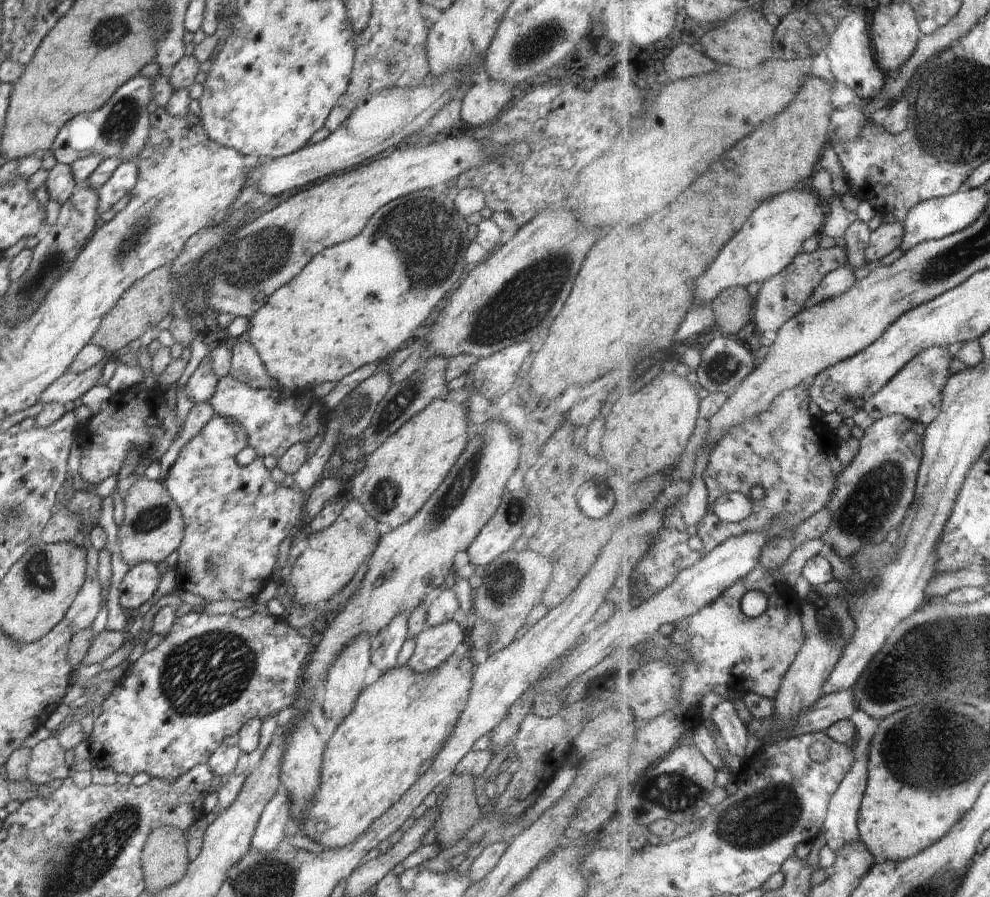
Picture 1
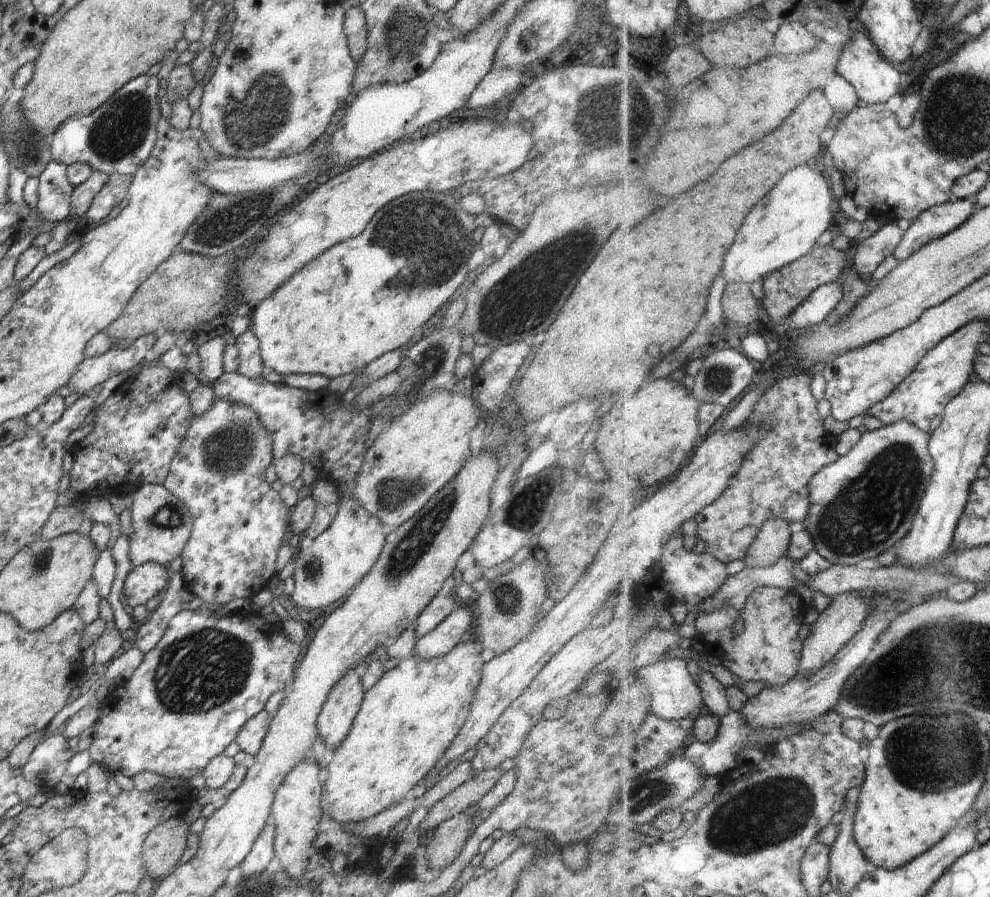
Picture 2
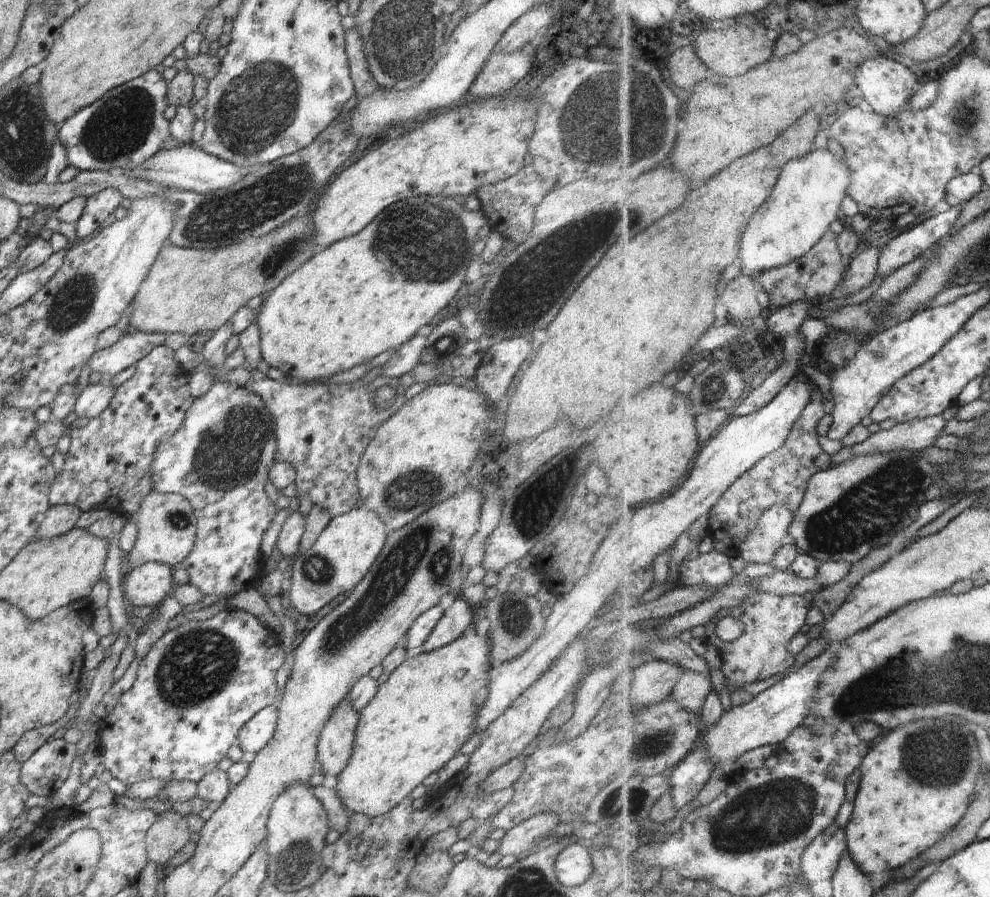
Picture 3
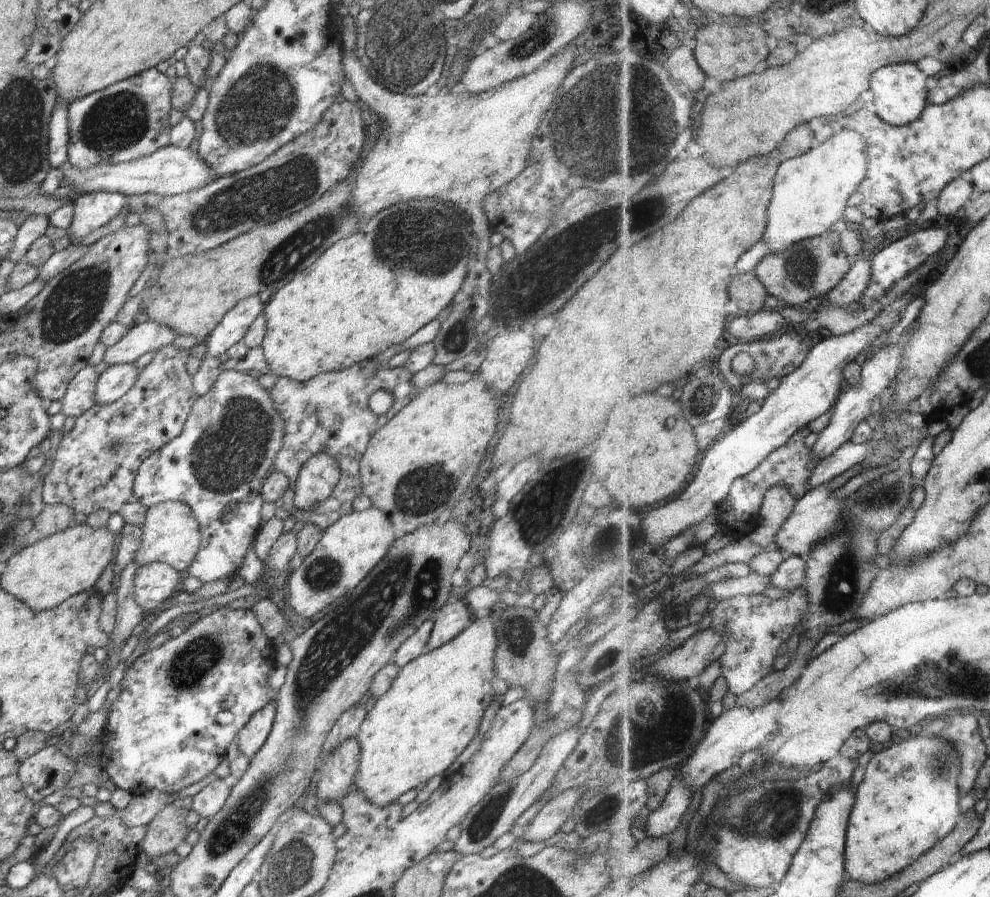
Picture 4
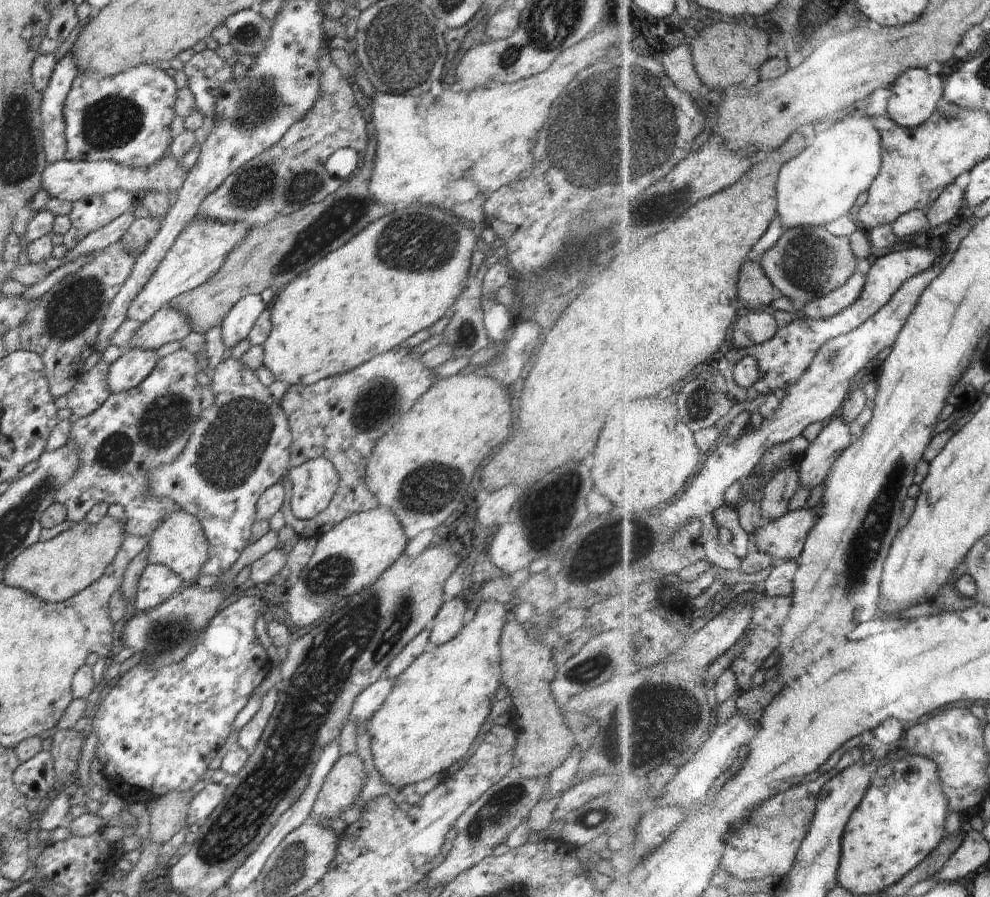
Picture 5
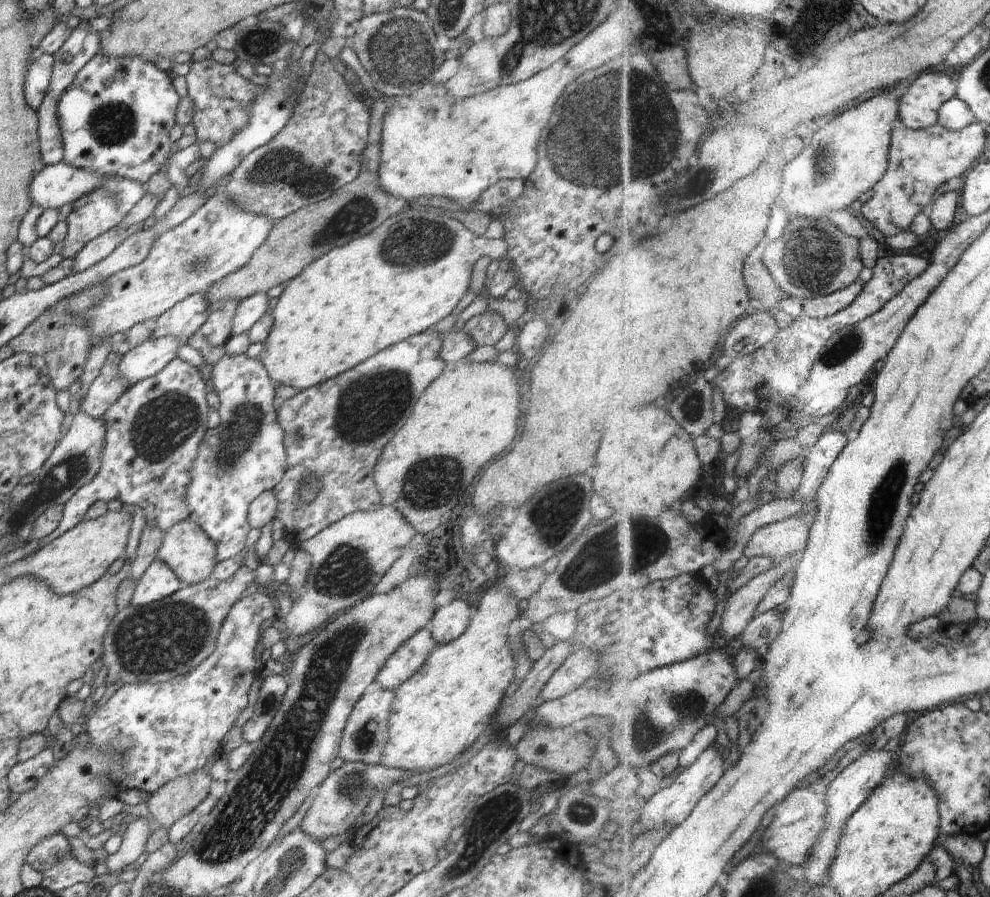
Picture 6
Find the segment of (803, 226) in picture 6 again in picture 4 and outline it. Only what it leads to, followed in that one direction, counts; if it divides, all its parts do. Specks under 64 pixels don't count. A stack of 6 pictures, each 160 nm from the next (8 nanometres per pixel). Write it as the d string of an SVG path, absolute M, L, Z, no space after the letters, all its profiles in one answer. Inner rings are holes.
M830 230L808 241L797 242L785 252L768 255L758 265L757 275L770 294L778 297L787 306L804 306L814 298L823 300L845 280L853 268L842 239L841 233Z

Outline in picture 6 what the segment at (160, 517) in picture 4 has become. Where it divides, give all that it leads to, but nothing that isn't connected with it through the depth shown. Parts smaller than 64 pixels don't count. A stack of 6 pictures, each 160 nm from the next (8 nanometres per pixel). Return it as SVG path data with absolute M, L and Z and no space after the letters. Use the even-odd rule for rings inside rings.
M184 519L164 535L161 547L157 552L158 560L165 562L174 574L187 585L195 585L212 576L217 564L217 550L214 541L193 520Z

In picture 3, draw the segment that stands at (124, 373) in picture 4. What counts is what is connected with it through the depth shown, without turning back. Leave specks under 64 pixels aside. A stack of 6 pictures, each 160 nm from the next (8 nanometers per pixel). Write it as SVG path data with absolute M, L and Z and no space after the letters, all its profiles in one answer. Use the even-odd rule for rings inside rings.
M112 377L106 380L89 384L83 392L77 396L75 409L78 418L96 418L110 404L117 388L111 383Z

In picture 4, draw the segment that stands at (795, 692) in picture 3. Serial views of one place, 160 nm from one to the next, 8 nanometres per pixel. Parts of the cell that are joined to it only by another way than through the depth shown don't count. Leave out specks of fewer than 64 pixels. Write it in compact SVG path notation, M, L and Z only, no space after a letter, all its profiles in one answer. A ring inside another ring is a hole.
M776 700L764 709L749 709L738 706L726 709L709 727L707 735L694 756L679 769L684 782L694 791L703 790L718 774L730 770L734 764L739 764L745 752L760 749L768 728L778 720L780 704L780 700Z

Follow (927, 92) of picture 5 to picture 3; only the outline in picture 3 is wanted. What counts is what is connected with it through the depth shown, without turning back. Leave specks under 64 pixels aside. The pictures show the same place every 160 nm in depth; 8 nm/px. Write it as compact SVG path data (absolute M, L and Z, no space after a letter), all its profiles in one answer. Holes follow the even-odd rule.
M882 55L877 59L867 60L862 66L857 68L857 84L864 94L865 100L871 102L874 110L884 116L898 117L904 111L909 110L914 91L920 84L916 76L915 68L908 68L900 62L890 60Z

